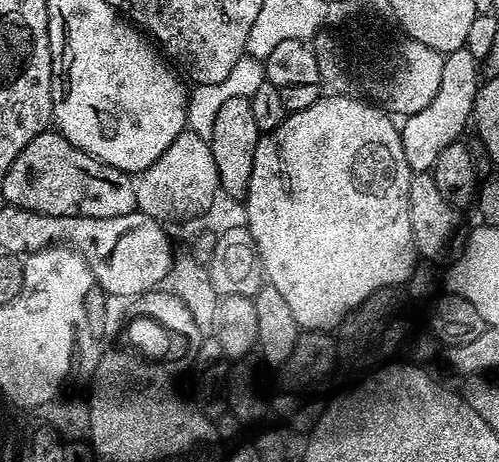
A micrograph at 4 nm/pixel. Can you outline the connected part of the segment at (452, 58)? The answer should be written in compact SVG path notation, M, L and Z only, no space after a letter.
M464 48L449 52L442 67L441 84L433 101L416 114L407 116L401 124L403 153L415 174L429 172L436 163L438 153L450 143L457 142L466 125L471 122L473 103L479 91L478 60Z

